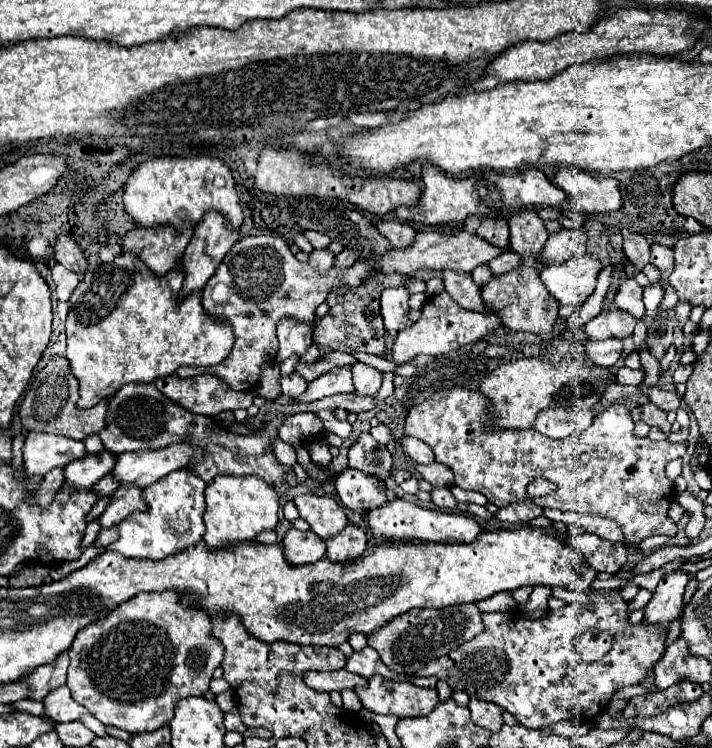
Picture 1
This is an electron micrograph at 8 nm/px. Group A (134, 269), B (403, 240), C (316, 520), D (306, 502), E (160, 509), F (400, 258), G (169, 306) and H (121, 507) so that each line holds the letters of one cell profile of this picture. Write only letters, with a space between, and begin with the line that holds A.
A G
B
C D
E
F
H

